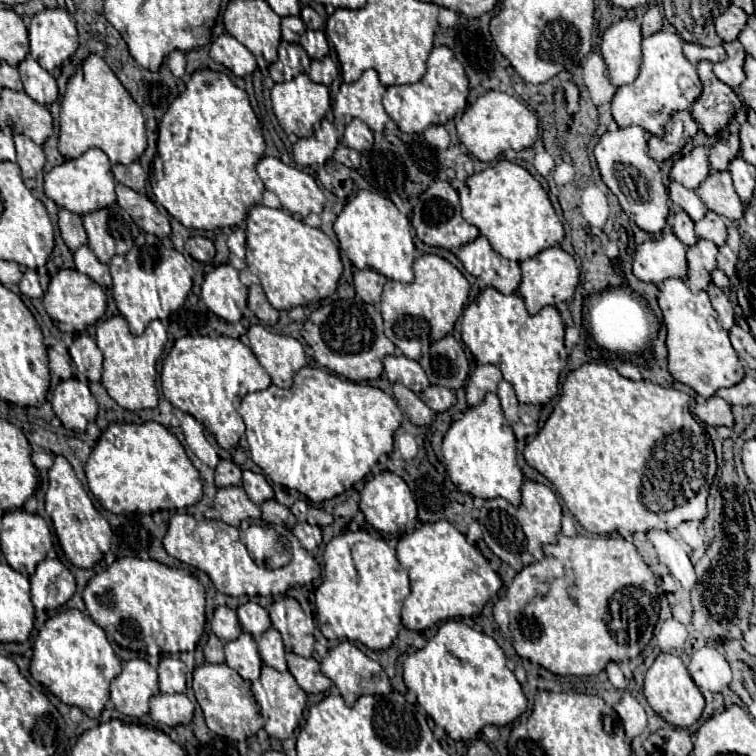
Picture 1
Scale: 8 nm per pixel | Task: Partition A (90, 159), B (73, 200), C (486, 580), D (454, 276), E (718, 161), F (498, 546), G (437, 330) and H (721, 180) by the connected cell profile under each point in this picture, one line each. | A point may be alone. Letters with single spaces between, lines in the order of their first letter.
A B
C
D G
E
F
H

